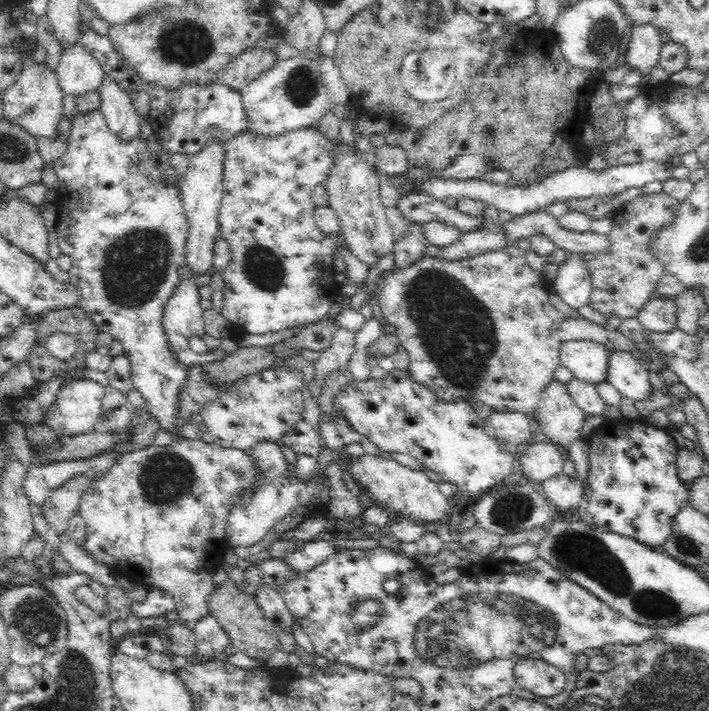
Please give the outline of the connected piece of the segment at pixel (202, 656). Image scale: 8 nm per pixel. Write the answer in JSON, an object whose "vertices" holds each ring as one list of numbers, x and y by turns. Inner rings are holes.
{"vertices":[[213,616,196,622,192,629,195,634,196,660,210,661,214,654,224,652,224,648,230,644,229,636,222,630,222,627,213,619]]}

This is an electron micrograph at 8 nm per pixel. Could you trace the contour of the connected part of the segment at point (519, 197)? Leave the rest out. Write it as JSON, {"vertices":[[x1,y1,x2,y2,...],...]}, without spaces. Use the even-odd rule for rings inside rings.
{"vertices":[[643,160,635,163,628,163,616,166,606,166,606,170,594,171,587,168,568,168,564,172,558,172,550,178,544,178,539,184,522,186,496,184,482,179,470,180,426,180,420,193,428,193,442,201,446,198,457,199,458,197,470,197,481,200,483,203,492,205,498,212,506,210,512,216,523,215,539,210,540,206,561,202,567,198,586,198,590,195,615,196,630,187,642,188,650,182,664,182,672,174,671,163,656,160]]}

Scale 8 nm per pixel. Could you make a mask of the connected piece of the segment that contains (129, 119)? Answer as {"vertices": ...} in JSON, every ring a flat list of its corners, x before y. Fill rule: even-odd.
{"vertices":[[108,75,104,76,104,84,98,91,103,95,100,110,112,134,122,142,134,142,141,136,140,122,143,118,138,116,128,92]]}

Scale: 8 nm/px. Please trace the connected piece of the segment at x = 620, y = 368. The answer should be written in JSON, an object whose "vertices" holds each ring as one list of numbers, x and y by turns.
{"vertices":[[613,350,609,361,607,381,610,381,624,398,633,402,644,402,648,396,654,396,654,387,650,383,648,372,628,353]]}

